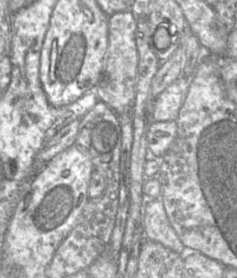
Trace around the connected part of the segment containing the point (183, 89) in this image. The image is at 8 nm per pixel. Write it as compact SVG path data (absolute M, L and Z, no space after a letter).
M181 76L164 89L154 101L154 121L176 121L188 93L190 78Z

